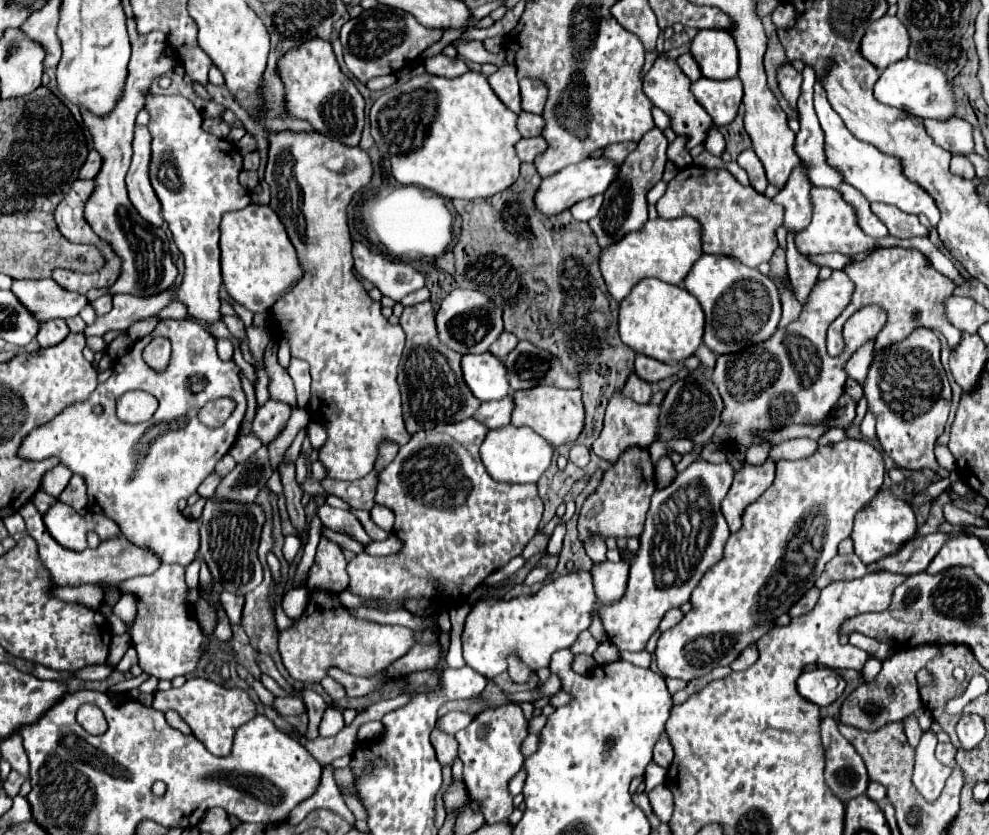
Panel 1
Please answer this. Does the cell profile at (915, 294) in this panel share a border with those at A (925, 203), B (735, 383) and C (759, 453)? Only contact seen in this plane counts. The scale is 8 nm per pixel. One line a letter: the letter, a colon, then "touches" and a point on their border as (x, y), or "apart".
A: apart
B: touches (839, 314)
C: apart

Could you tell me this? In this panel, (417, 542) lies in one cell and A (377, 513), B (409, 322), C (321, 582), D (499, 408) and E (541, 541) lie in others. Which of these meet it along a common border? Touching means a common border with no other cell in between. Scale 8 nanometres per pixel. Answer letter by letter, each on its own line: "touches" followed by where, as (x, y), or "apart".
A: touches (390, 510)
B: touches (441, 423)
C: touches (347, 575)
D: touches (480, 422)
E: touches (529, 541)

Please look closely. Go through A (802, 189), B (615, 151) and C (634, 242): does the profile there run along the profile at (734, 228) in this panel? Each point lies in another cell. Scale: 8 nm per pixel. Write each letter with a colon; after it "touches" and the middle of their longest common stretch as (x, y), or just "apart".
A: touches (782, 210)
B: apart
C: touches (692, 218)

